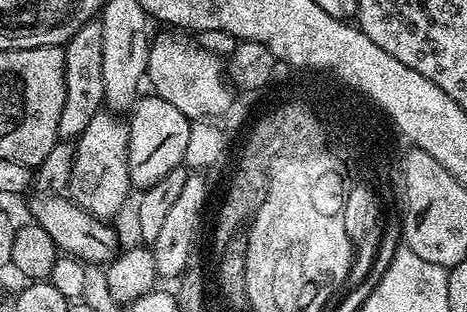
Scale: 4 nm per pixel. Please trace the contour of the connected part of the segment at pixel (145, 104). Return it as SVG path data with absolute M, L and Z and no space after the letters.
M157 94L149 95L143 95L128 116L128 170L131 185L138 190L152 186L152 182L160 182L160 178L164 178L168 170L183 163L192 123L188 117L180 114L180 110L176 110L176 106L172 106L172 102L164 102L164 98Z

